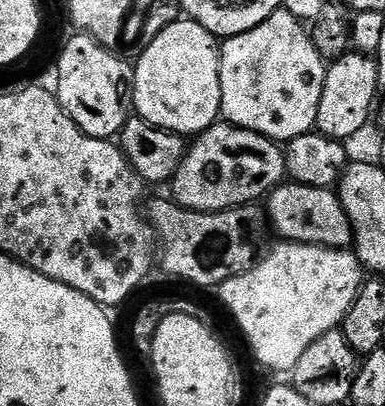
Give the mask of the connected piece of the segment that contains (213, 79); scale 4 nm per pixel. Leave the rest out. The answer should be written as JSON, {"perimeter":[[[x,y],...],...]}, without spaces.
{"perimeter":[[[180,17],[174,23],[170,23],[153,42],[146,44],[142,50],[143,56],[140,57],[139,63],[134,64],[133,80],[133,107],[134,110],[139,110],[136,111],[138,118],[152,123],[162,131],[170,131],[184,137],[194,137],[200,131],[208,131],[220,118],[223,109],[219,76],[220,40],[195,20]]]}

